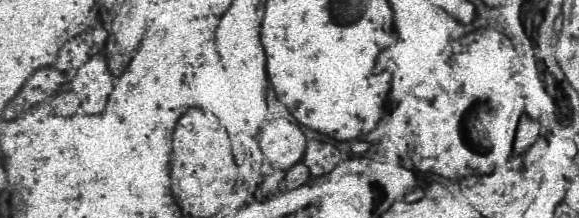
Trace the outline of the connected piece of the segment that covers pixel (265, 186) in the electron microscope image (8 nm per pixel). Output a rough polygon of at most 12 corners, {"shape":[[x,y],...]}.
{"shape":[[274,170],[254,190],[256,200],[266,200],[280,188],[282,172]]}

